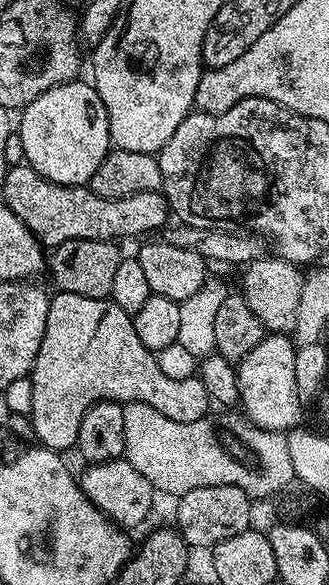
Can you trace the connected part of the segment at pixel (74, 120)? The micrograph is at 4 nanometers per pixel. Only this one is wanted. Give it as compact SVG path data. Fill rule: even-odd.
M83 81L66 82L57 88L49 88L49 92L41 92L37 100L23 107L17 118L17 132L21 136L21 148L25 148L26 165L32 166L43 178L62 186L87 186L101 160L105 160L108 150L112 149L105 104L94 85Z

